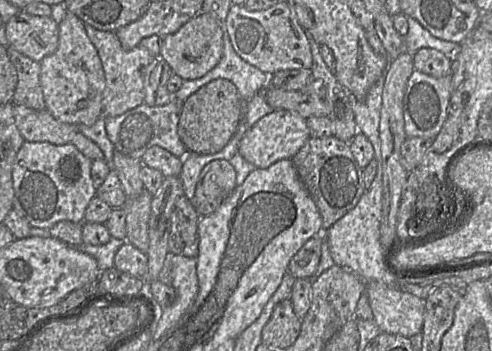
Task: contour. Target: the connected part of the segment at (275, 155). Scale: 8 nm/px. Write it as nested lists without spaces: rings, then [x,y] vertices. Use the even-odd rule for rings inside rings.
[[[274,110],[258,120],[242,137],[238,153],[257,169],[267,169],[277,161],[292,159],[309,140],[306,120],[297,113]]]

